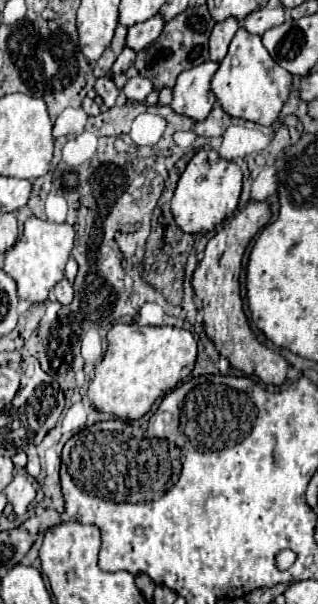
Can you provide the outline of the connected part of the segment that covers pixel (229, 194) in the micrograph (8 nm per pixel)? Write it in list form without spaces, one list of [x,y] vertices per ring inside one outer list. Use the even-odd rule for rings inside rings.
[[[199,149],[187,163],[179,177],[175,195],[171,199],[171,213],[183,233],[207,233],[229,219],[239,203],[241,195],[241,169],[235,161],[221,159],[215,149]]]

